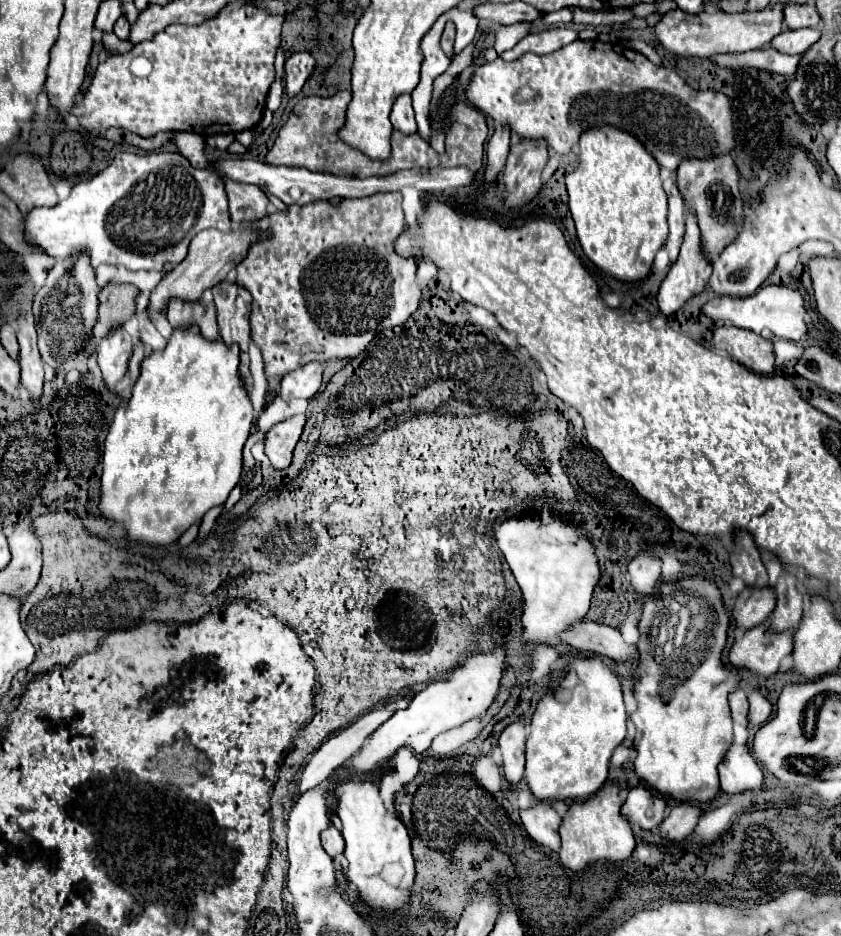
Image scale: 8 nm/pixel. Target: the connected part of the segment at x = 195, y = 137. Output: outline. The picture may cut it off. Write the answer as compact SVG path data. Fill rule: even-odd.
M178 132L174 136L174 142L176 142L180 154L184 154L192 162L192 166L208 168L208 158L204 156L204 138L200 134Z

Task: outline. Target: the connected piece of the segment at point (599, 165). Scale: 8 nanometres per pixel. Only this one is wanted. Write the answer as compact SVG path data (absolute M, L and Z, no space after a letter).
M592 128L580 136L580 166L566 176L570 212L576 222L580 246L590 262L620 282L638 282L652 268L656 252L668 236L666 192L662 188L660 168L646 148L628 132L618 128Z

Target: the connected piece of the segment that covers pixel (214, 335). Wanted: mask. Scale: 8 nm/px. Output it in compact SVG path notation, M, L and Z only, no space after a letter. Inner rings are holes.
M170 300L168 302L168 322L172 328L190 328L198 326L200 334L206 340L218 340L218 326L216 326L216 308L214 304L204 306L202 302L182 302Z

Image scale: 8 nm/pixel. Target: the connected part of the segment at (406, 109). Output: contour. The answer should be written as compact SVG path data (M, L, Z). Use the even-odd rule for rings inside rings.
M402 94L396 98L396 102L392 106L390 122L396 130L400 130L404 134L416 134L418 132L418 126L414 120L414 110L412 110L412 100L408 94Z

